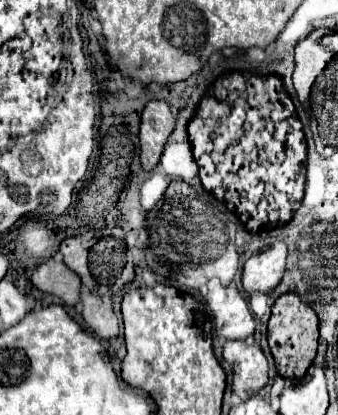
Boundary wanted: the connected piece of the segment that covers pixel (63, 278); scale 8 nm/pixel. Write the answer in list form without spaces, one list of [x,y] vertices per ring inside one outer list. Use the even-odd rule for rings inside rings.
[[[60,256],[44,260],[32,274],[32,284],[46,294],[54,294],[64,300],[64,304],[74,306],[80,298],[80,276],[64,266]]]

